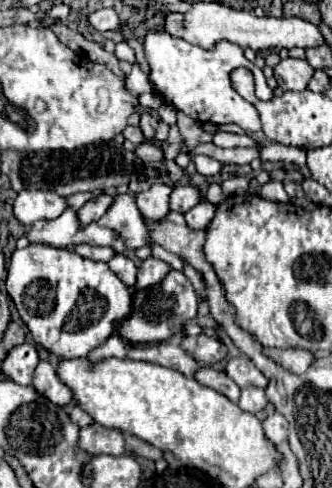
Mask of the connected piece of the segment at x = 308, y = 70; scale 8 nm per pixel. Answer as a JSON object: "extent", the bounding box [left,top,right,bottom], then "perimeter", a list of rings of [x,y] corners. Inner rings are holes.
{"extent":[275,57,313,91],"perimeter":[[[285,57],[275,67],[275,79],[283,91],[303,91],[313,75],[313,67],[305,59]]]}

